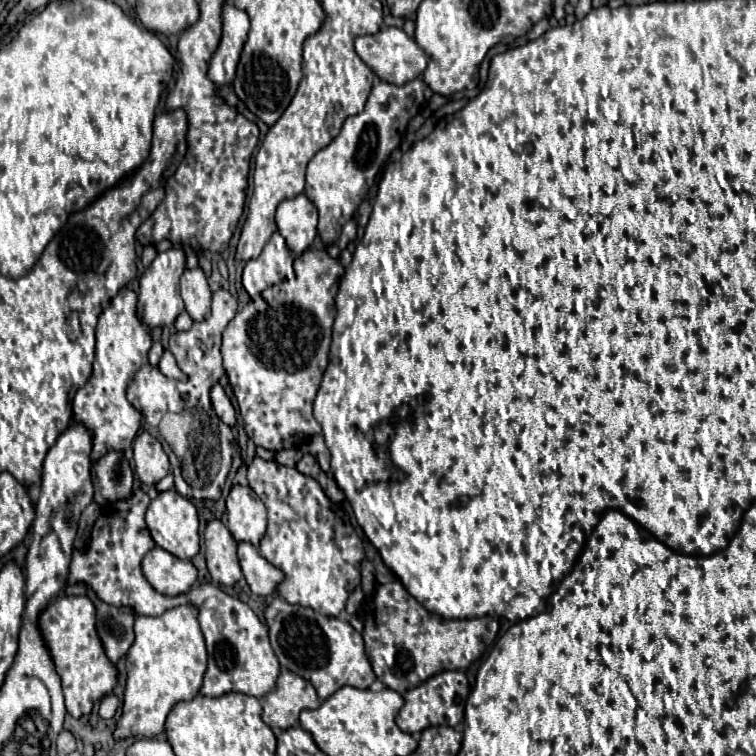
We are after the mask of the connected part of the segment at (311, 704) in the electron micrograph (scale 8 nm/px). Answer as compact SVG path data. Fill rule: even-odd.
M284 671L278 677L274 693L262 697L262 721L272 729L288 729L298 725L300 711L316 709L320 699L316 689L292 671Z

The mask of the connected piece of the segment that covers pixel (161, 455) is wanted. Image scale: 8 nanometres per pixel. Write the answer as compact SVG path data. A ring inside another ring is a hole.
M146 431L134 439L134 467L138 481L144 485L156 485L170 471L168 455L164 453L158 439Z

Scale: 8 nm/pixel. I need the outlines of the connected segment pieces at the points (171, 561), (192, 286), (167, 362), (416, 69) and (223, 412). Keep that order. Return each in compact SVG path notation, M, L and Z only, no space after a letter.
M160 547L146 553L142 559L142 571L148 583L162 595L186 593L198 579L192 561L182 561Z
M200 267L186 269L180 279L180 295L186 303L186 311L194 321L204 321L210 313L212 293L206 275Z
M164 351L158 367L160 367L160 371L162 371L166 377L170 377L170 379L180 379L180 377L182 377L182 373L180 373L180 369L178 369L178 365L176 365L176 359L174 359L174 355L172 355L170 351Z
M382 27L376 35L364 35L356 39L356 53L358 57L382 79L392 85L404 85L418 75L428 65L428 55L416 45L414 39L410 39L402 29L398 27Z
M220 383L212 385L212 389L210 389L210 399L212 399L212 407L214 407L216 415L218 415L226 425L234 425L234 423L236 423L234 407L232 407L230 399L226 397L224 389L220 387Z

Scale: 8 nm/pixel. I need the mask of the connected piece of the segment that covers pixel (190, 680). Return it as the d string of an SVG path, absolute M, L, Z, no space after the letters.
M180 605L158 617L136 617L136 639L126 653L128 681L122 701L122 715L116 721L114 739L122 741L134 735L158 737L170 709L198 695L206 671L206 645L196 619L196 607Z

